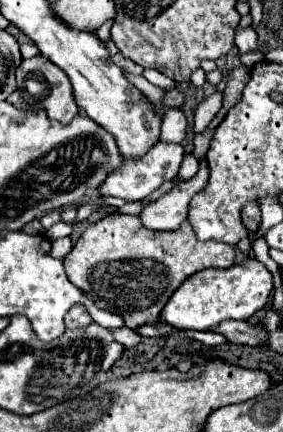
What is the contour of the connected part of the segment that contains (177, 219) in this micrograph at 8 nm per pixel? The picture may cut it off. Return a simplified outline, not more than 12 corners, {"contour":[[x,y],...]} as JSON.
{"contour":[[208,167],[148,203],[140,219],[154,231],[176,231],[190,199],[206,185]]}

